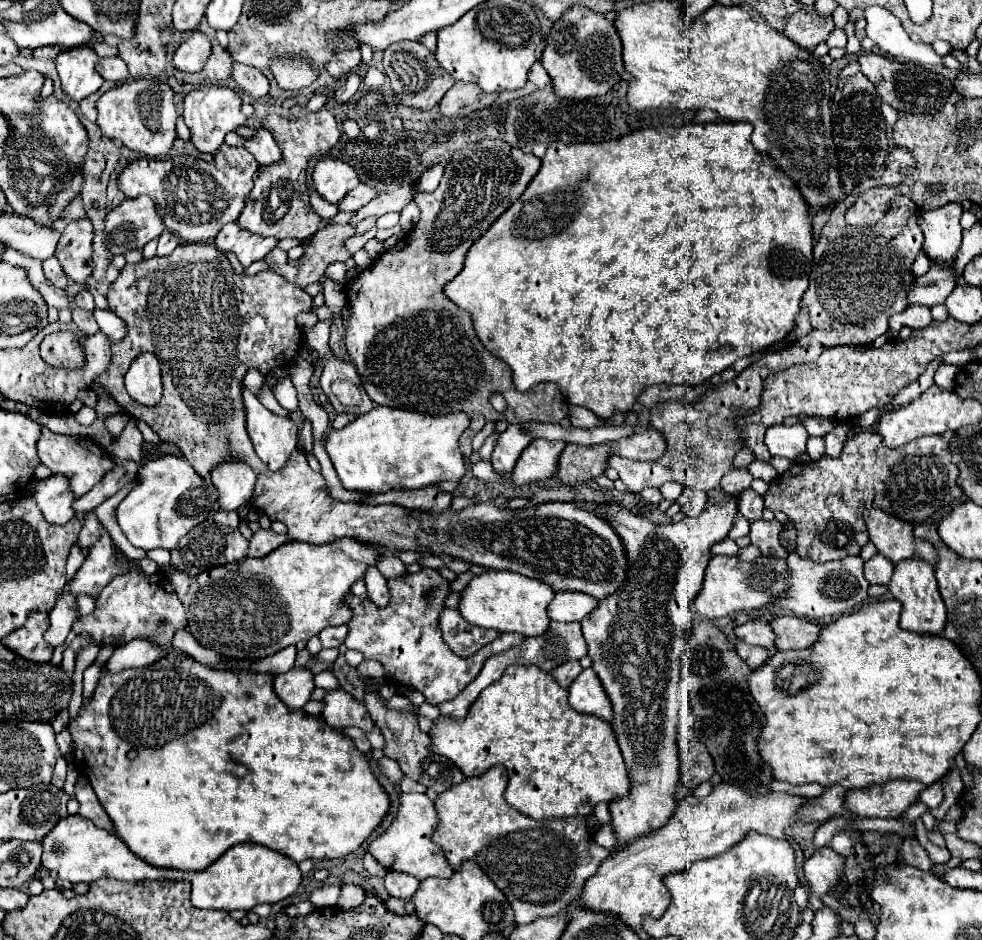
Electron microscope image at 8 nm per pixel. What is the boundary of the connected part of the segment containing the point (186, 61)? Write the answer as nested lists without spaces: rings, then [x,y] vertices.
[[[194,30],[190,38],[186,38],[180,48],[174,52],[172,64],[182,72],[198,72],[206,64],[210,54],[210,40],[204,32]]]

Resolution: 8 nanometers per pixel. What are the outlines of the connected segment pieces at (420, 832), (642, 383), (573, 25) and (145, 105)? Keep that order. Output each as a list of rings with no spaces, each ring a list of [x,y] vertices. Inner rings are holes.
[[[400,794],[400,806],[398,806],[396,818],[380,836],[376,836],[370,842],[368,852],[386,870],[406,872],[406,874],[416,876],[418,880],[424,880],[428,876],[448,878],[454,870],[446,862],[442,848],[430,840],[430,834],[434,828],[436,828],[436,810],[434,810],[432,800],[426,794]]]
[[[712,122],[680,128],[642,128],[618,140],[596,144],[554,142],[548,146],[542,166],[526,186],[526,192],[470,246],[462,272],[444,286],[444,294],[470,312],[474,330],[486,350],[512,368],[518,390],[526,392],[534,384],[554,382],[570,404],[584,406],[596,416],[610,420],[616,412],[628,412],[638,394],[648,386],[698,386],[730,368],[734,360],[768,348],[790,334],[812,270],[812,224],[808,204],[794,182],[768,156],[754,150],[750,134],[752,124],[748,122]]]
[[[582,4],[570,6],[552,26],[546,36],[546,48],[542,52],[542,64],[552,78],[554,92],[560,98],[584,100],[606,94],[624,72],[622,42],[614,28],[614,18],[592,12]]]
[[[128,80],[106,90],[98,102],[98,126],[100,130],[112,138],[120,140],[126,148],[140,152],[148,158],[162,158],[172,148],[176,138],[176,106],[174,106],[174,90],[160,80]]]

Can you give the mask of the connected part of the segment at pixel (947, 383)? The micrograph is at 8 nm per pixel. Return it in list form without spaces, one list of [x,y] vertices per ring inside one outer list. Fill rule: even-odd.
[[[950,364],[940,366],[940,368],[936,370],[936,380],[934,380],[934,384],[936,384],[938,388],[942,388],[942,390],[952,390],[952,388],[954,388],[952,378],[956,376],[956,372],[958,372],[956,366],[950,366]]]

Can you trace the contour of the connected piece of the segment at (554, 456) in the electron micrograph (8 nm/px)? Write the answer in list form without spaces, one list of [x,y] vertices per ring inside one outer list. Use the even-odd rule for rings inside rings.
[[[536,438],[518,458],[518,464],[512,470],[510,484],[524,486],[536,480],[552,478],[558,466],[558,456],[564,450],[564,440],[544,440]]]

